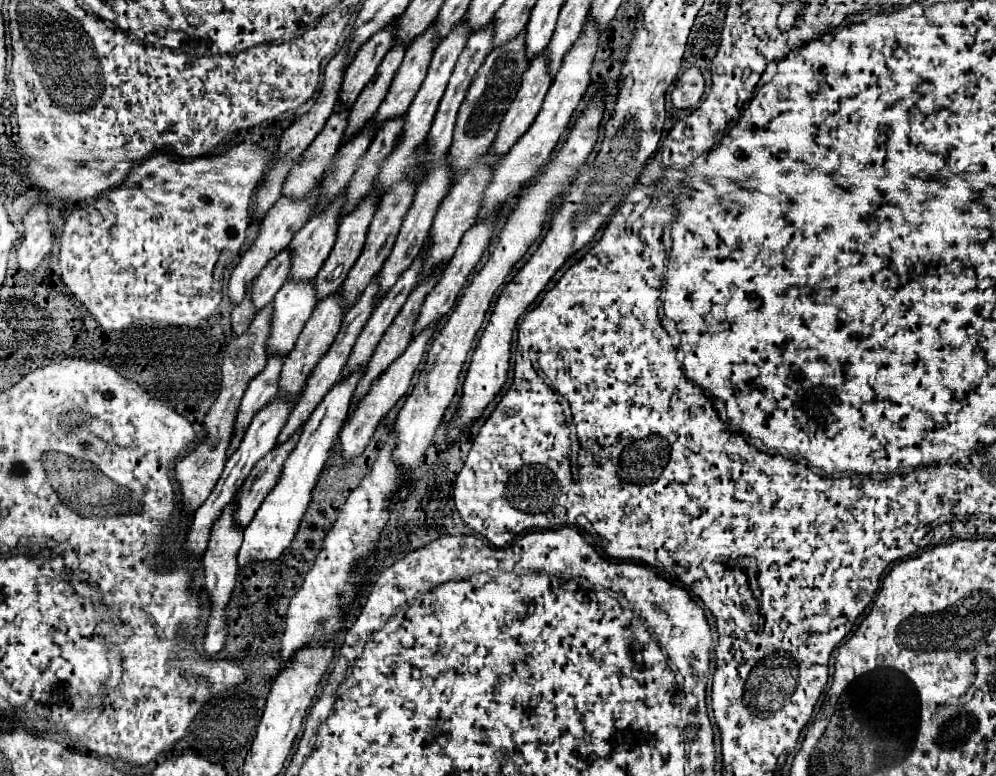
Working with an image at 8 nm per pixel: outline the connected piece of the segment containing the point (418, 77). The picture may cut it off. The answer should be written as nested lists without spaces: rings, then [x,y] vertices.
[[[429,24],[429,32],[425,32],[425,36],[417,36],[417,40],[407,48],[403,64],[397,70],[393,84],[389,88],[389,94],[385,96],[375,114],[377,126],[381,126],[389,118],[405,114],[405,110],[413,102],[413,96],[425,80],[425,72],[429,68],[429,60],[435,48],[437,36],[433,36],[433,24]]]

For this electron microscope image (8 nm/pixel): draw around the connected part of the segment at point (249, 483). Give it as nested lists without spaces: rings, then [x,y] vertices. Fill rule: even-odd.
[[[297,430],[297,436],[293,440],[287,440],[285,444],[277,444],[269,454],[265,454],[251,470],[251,476],[247,476],[243,488],[241,488],[241,500],[237,502],[237,522],[245,528],[251,518],[255,516],[257,508],[265,500],[265,496],[275,488],[277,478],[281,478],[281,468],[285,460],[289,458],[289,452],[293,452],[301,430]]]

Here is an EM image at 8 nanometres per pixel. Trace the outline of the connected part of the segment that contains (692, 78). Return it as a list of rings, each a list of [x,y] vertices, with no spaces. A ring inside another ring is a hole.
[[[689,68],[685,70],[671,92],[671,100],[675,108],[693,108],[701,102],[705,92],[705,80],[703,74],[699,72],[699,68]]]

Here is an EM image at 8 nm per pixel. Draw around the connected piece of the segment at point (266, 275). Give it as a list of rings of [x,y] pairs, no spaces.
[[[283,248],[269,264],[261,270],[261,274],[253,282],[253,302],[255,308],[261,310],[265,304],[273,300],[281,284],[289,278],[289,262],[291,262],[291,252],[289,248]]]

